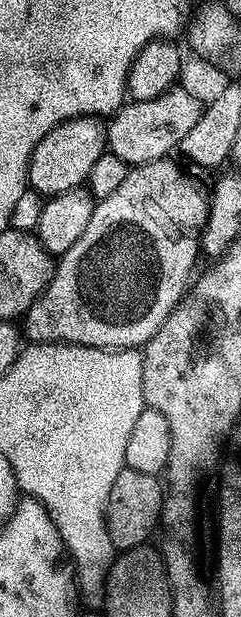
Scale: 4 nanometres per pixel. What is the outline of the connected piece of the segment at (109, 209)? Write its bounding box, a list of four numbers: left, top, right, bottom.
[23,157,209,349]

